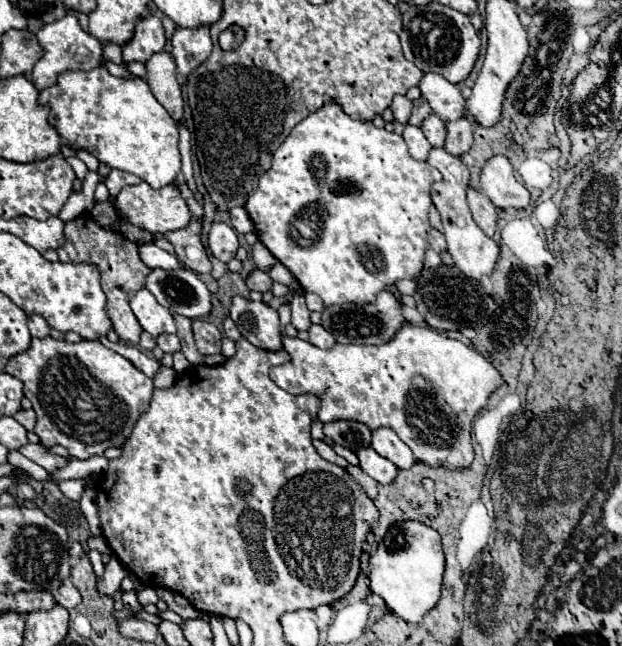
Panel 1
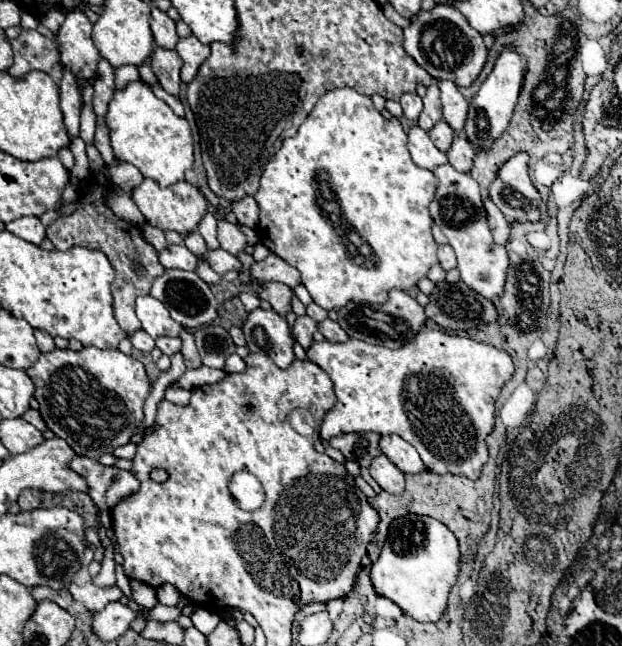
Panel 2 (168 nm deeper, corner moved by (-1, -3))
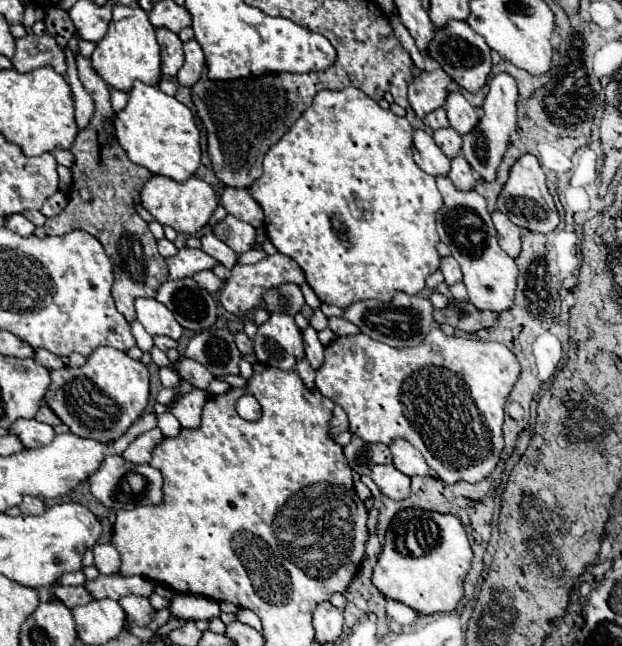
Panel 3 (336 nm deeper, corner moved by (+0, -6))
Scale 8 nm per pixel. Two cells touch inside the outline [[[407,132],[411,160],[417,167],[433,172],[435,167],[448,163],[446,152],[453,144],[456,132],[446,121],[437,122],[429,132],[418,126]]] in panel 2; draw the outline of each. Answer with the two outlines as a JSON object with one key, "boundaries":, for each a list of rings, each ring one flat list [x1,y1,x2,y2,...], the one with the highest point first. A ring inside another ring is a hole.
{"boundaries":[[[441,120,429,131,429,138,440,151,447,152,453,144,456,132,446,121]],[[414,126,408,132,408,149,417,167,433,172,435,167,448,163,446,152,440,151,429,138,429,132]]]}

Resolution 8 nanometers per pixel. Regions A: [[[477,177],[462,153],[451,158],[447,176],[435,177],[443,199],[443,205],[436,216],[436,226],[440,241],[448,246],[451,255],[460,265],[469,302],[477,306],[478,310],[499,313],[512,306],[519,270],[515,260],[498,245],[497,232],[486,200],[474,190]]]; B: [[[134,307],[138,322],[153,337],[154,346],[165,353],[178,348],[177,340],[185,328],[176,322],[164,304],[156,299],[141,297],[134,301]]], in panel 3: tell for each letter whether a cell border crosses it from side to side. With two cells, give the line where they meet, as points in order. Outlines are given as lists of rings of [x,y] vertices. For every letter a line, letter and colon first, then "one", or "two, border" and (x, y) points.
A: two, border (448, 175), (447, 177), (459, 189), (473, 189)
B: two, border (152, 336), (167, 335), (176, 341)

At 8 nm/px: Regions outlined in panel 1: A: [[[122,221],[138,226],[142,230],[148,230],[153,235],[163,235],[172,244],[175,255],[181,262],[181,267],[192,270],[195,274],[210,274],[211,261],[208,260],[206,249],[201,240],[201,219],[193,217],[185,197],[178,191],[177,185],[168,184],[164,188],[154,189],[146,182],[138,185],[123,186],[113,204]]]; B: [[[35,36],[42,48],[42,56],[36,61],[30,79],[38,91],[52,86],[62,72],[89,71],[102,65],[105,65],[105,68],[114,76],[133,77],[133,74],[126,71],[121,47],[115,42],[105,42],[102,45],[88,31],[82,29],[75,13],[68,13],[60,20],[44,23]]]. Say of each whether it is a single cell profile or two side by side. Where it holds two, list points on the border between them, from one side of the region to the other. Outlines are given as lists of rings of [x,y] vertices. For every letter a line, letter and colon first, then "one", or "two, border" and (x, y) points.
A: two, border (193, 217), (184, 227), (166, 232), (163, 235)
B: two, border (103, 45), (102, 52), (106, 60), (123, 64)

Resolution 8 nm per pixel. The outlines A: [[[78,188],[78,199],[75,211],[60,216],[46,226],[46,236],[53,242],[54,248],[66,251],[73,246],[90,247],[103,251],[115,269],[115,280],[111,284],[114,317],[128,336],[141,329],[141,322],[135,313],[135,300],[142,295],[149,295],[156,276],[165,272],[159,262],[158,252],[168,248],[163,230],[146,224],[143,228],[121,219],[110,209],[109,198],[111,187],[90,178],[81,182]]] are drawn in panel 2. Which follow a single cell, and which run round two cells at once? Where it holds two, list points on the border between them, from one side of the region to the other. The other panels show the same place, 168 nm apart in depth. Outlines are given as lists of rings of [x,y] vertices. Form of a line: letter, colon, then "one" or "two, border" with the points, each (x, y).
A: two, border (142, 228), (142, 236), (158, 251)

